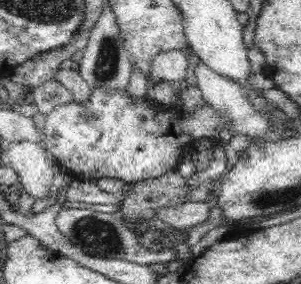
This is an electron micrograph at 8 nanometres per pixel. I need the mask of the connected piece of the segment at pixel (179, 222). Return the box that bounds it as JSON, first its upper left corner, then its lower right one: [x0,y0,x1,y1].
[155,201,209,230]

